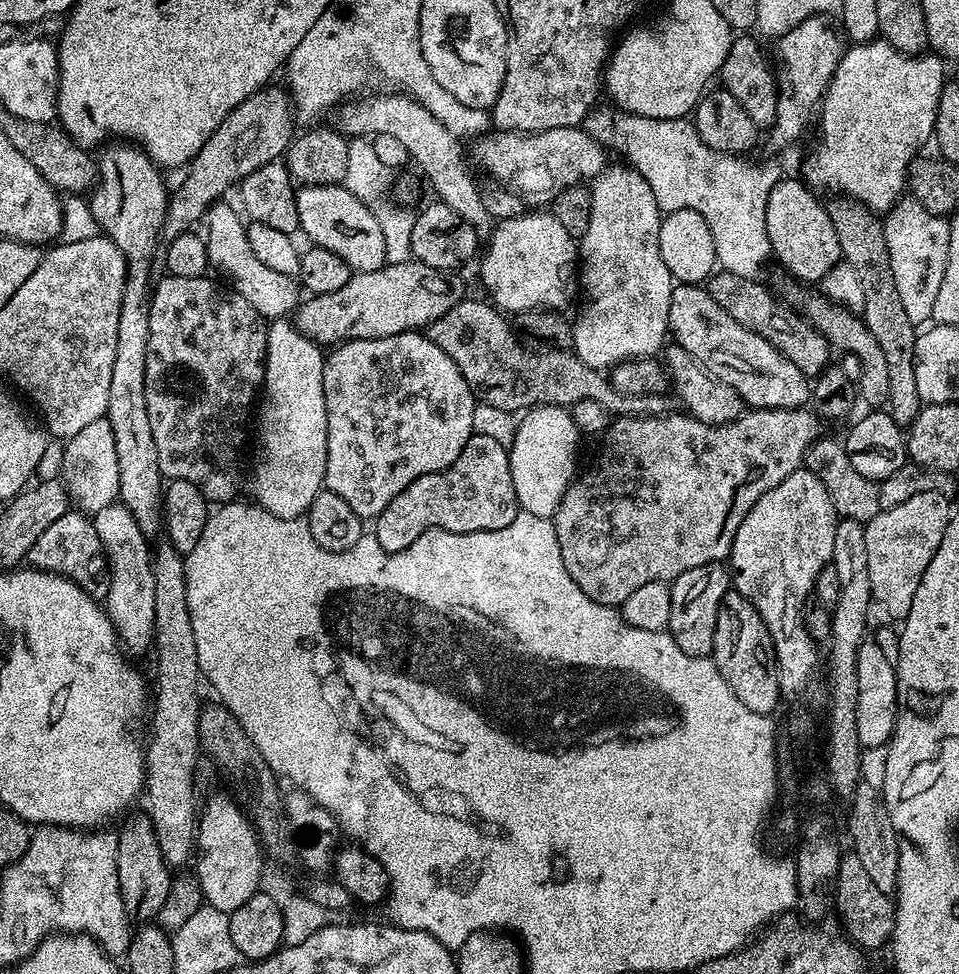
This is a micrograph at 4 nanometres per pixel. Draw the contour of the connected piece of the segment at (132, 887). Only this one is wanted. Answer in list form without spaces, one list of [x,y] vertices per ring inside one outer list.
[[[147,814],[130,817],[124,829],[118,832],[118,886],[122,890],[122,906],[126,906],[129,920],[140,926],[155,921],[170,893],[173,879],[170,865],[164,861],[158,846],[151,817]]]

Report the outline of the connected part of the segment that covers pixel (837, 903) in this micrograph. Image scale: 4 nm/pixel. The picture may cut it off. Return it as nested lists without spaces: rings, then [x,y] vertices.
[[[848,850],[841,855],[838,874],[834,881],[834,912],[840,915],[843,935],[861,949],[880,948],[892,939],[896,906],[892,896],[884,896],[878,885],[870,879],[868,872],[855,852]]]

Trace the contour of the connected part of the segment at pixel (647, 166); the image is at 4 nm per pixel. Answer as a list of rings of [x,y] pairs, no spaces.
[[[620,112],[617,117],[617,120],[612,124],[612,140],[616,143],[617,150],[625,156],[621,157],[627,161],[631,168],[638,170],[638,174],[642,174],[642,178],[646,178],[646,182],[650,182],[650,190],[654,190],[654,198],[658,202],[661,213],[667,214],[672,211],[689,208],[697,211],[698,214],[702,214],[707,225],[710,226],[710,232],[714,238],[714,250],[716,251],[719,267],[730,274],[742,274],[742,278],[757,279],[761,275],[759,272],[763,270],[764,263],[770,260],[772,256],[770,238],[766,234],[766,198],[770,198],[770,190],[774,190],[774,186],[782,178],[779,166],[772,160],[766,161],[765,164],[751,164],[748,158],[744,156],[731,156],[725,152],[710,150],[710,146],[706,146],[706,142],[702,142],[695,123],[688,118],[683,120],[659,120],[658,118],[642,118],[633,112]]]

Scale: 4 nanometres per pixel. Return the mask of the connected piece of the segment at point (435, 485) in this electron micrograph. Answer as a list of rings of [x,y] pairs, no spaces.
[[[474,434],[466,442],[462,454],[450,462],[442,470],[434,474],[422,474],[386,510],[382,510],[380,516],[375,517],[374,535],[376,541],[382,546],[384,552],[397,552],[406,550],[406,546],[414,543],[419,536],[426,534],[431,528],[446,530],[447,532],[493,532],[502,530],[514,522],[514,518],[522,511],[518,498],[514,494],[514,478],[510,474],[510,458],[508,457],[508,448],[503,446],[495,438],[479,436]]]

